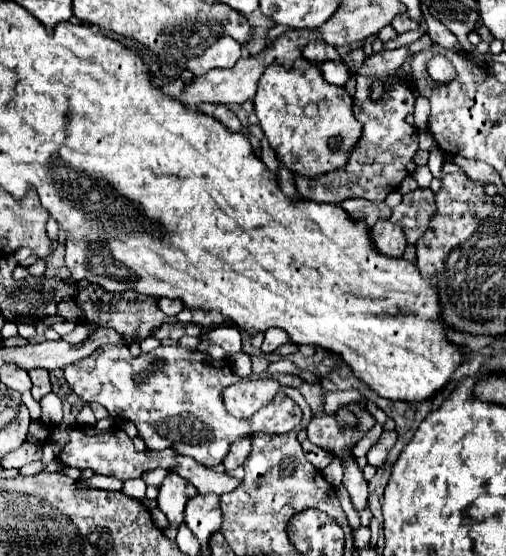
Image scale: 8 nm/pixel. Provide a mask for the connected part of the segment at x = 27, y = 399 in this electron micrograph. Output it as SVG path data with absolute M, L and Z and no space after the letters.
M30 391L22 393L22 401L27 406L31 418L33 420L40 420L42 413L40 404L34 400Z

